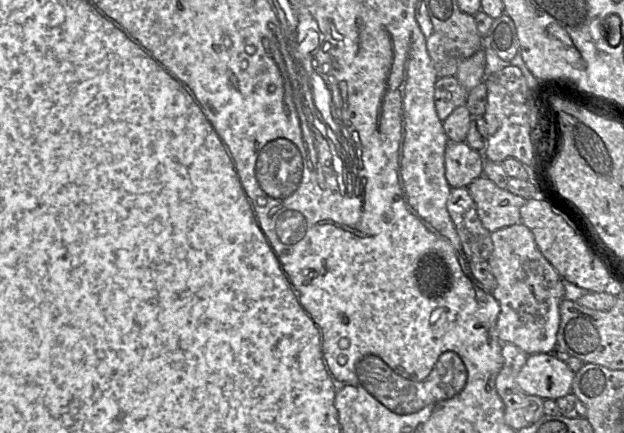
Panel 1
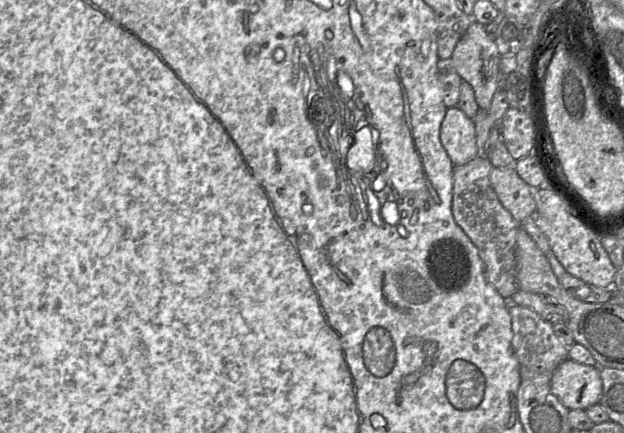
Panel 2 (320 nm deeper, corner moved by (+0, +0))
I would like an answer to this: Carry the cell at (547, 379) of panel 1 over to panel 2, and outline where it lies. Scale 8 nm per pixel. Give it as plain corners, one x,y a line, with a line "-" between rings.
572,359
563,360
553,371
550,391
569,410
587,409
602,396
600,368

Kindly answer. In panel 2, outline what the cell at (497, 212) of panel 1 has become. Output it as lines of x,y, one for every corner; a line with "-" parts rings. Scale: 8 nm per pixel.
493,167
489,179
500,203
517,222
534,214
531,186
519,177
514,167

